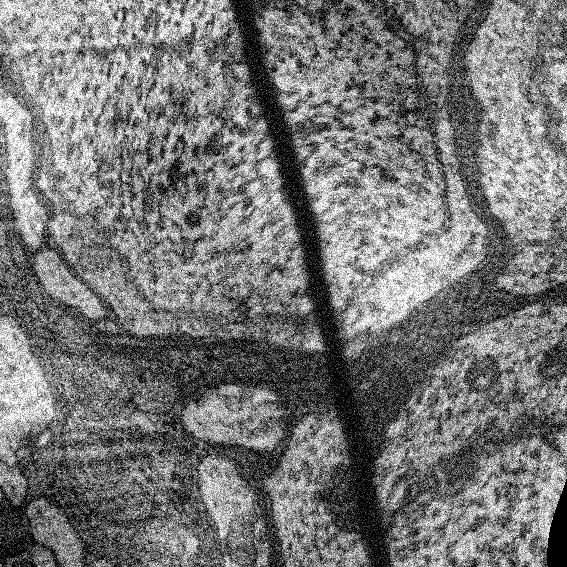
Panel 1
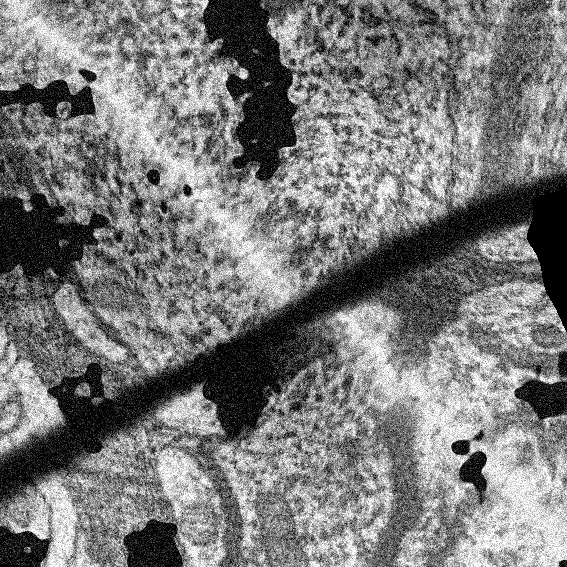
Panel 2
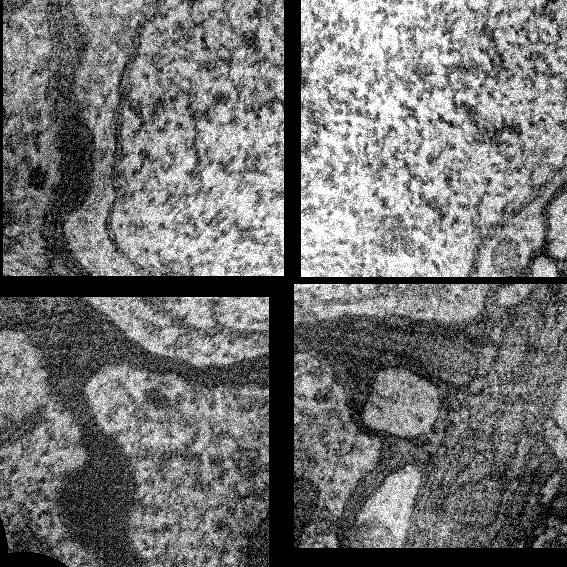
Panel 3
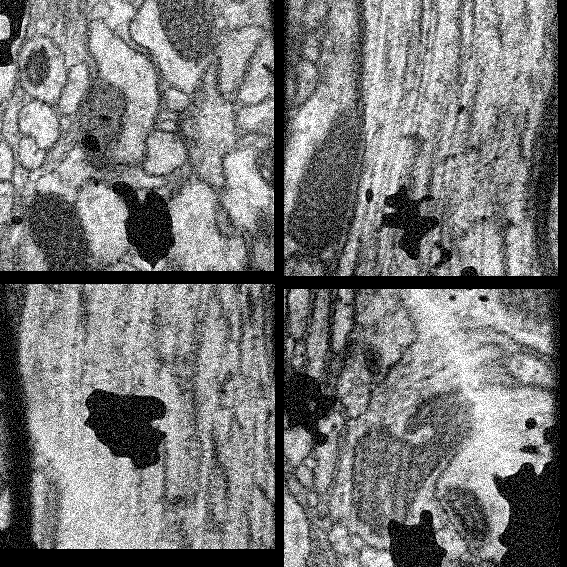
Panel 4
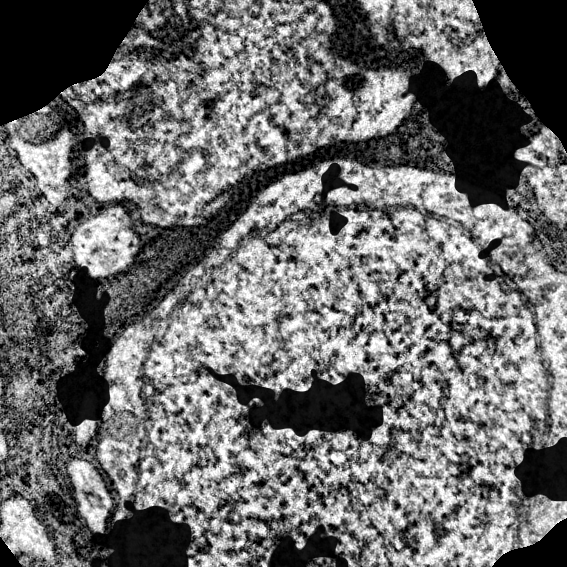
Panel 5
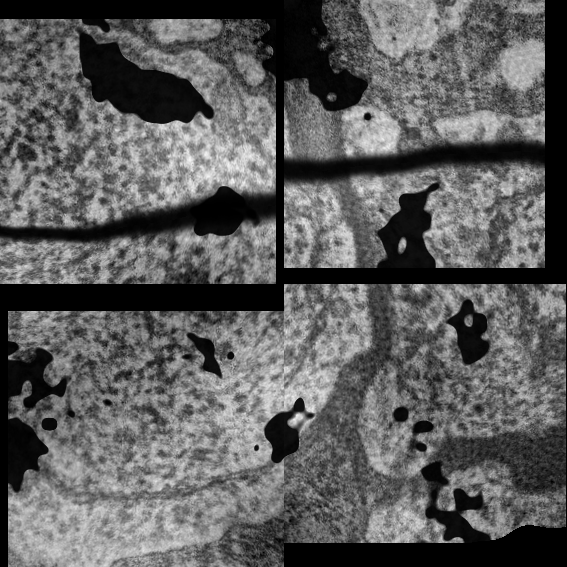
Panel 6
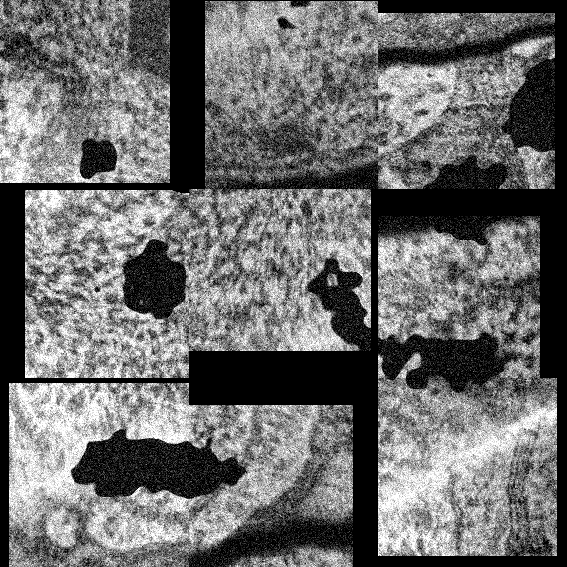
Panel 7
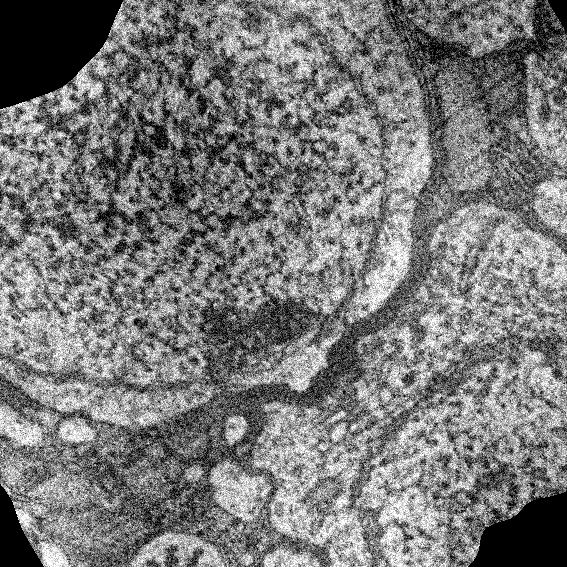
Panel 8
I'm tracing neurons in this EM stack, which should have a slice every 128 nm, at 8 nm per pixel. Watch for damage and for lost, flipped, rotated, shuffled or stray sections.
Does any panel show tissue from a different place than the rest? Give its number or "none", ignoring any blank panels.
4

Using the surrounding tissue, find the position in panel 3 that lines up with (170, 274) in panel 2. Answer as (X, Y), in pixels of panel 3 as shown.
(441, 210)

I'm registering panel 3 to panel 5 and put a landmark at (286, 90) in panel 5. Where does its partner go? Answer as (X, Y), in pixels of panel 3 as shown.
(149, 448)

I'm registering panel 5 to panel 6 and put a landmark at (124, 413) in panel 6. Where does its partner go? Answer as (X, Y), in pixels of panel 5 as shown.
(464, 366)

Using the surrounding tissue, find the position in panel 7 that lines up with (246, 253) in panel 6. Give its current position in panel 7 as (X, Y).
(283, 84)

